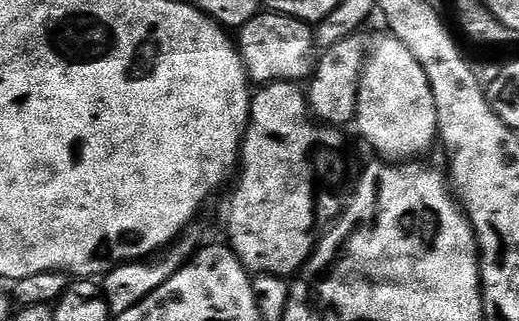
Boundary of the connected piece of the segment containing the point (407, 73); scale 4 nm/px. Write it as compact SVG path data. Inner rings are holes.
M384 35L373 45L373 50L368 50L365 58L365 70L361 73L361 82L359 83L359 99L357 100L357 119L355 129L361 132L361 137L374 149L376 156L386 163L413 163L424 153L429 153L438 144L437 136L437 116L435 115L435 95L431 95L431 83L427 83L427 75L423 75L423 67L419 67L419 59L415 59L415 55L411 55L411 51L407 51L407 47L403 47L403 43L399 43L399 39L395 39L391 35Z

